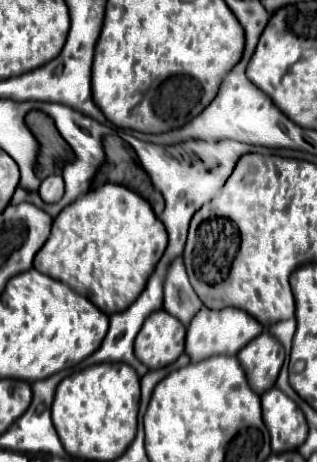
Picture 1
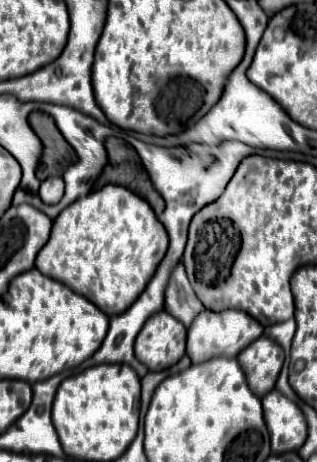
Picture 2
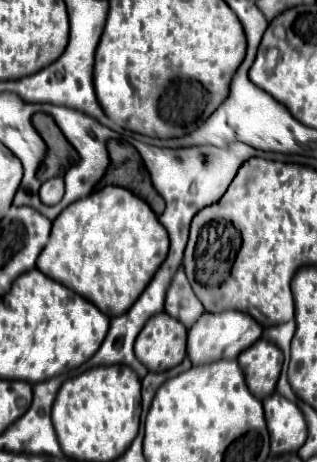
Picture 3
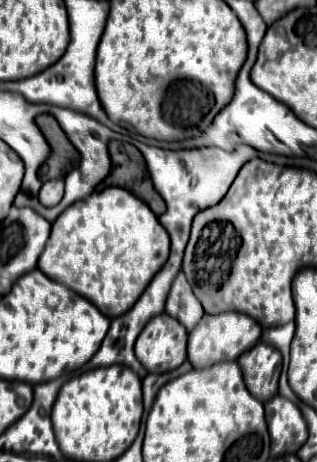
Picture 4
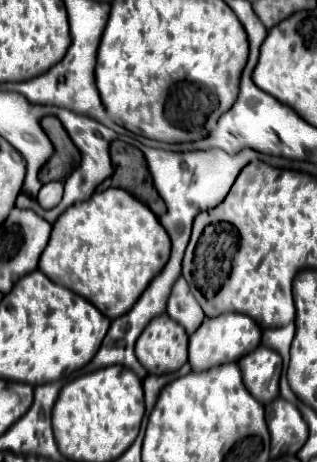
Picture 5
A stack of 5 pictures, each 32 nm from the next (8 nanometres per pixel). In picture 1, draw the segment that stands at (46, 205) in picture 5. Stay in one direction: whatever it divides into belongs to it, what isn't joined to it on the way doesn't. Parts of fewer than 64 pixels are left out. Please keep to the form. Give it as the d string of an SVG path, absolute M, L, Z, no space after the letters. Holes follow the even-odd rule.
M48 176L42 184L40 184L40 198L48 204L58 202L64 196L64 180L62 176Z

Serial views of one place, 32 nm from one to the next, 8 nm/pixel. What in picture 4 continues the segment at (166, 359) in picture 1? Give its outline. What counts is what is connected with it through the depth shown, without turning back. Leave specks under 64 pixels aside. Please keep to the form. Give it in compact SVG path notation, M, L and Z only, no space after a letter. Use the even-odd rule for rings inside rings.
M168 314L154 316L136 340L136 358L152 374L176 370L186 360L186 328Z

